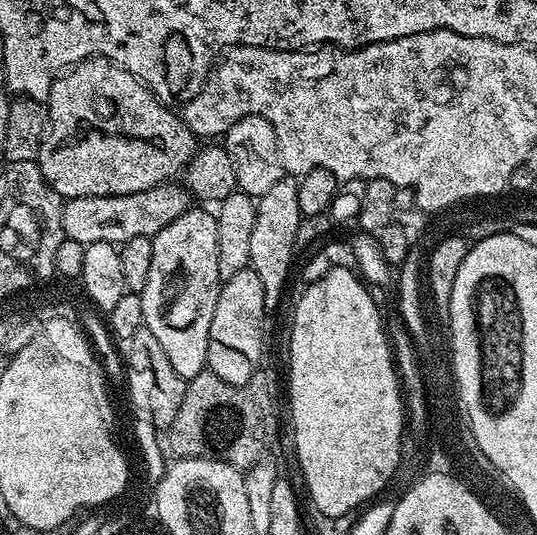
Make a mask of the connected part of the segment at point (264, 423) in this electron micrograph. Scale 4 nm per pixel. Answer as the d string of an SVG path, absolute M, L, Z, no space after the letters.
M205 368L198 376L187 379L178 416L174 416L174 424L170 424L166 431L166 446L176 453L177 459L213 458L237 468L247 468L265 457L264 449L273 445L277 429L276 378L267 368L257 370L246 384L226 384L226 380Z

